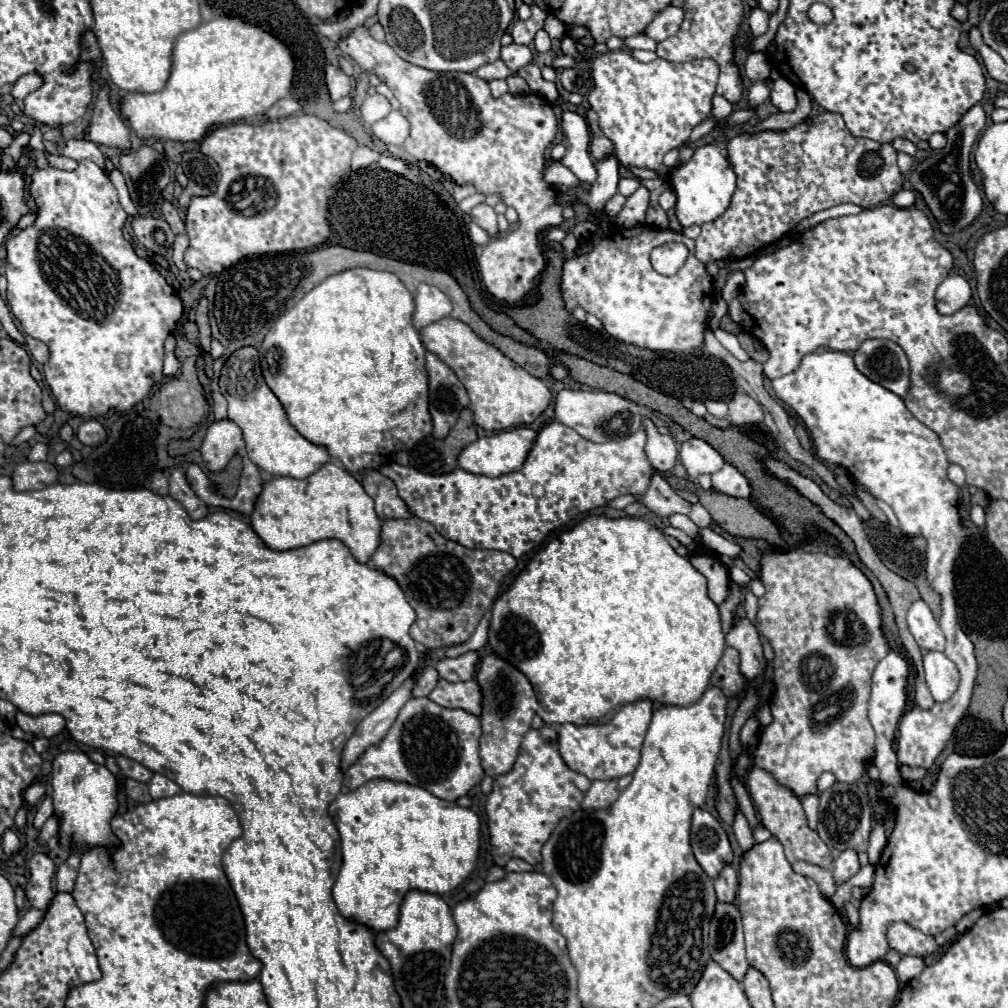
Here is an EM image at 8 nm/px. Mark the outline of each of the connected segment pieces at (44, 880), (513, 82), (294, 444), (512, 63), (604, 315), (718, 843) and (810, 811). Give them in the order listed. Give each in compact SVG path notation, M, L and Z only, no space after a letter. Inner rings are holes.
M34 853L28 865L30 865L30 879L26 885L26 897L32 903L32 907L48 909L54 897L52 877L56 873L56 867L46 853Z
M512 75L512 77L508 77L506 81L508 81L508 87L510 87L510 93L520 93L520 95L530 93L530 87L528 87L528 83L526 83L522 77Z
M244 345L244 347L240 347L240 349L236 349L228 359L226 359L226 363L224 363L224 367L222 367L222 375L220 375L220 381L218 381L218 385L220 385L220 391L222 391L222 395L226 397L226 401L228 401L228 419L230 421L234 421L240 429L242 429L242 435L244 435L244 441L246 441L246 451L248 451L248 457L250 457L250 461L254 463L254 465L258 465L258 473L259 469L264 469L264 471L268 471L270 475L288 475L288 477L296 477L296 479L304 479L304 477L308 477L308 475L312 475L316 469L320 469L324 463L328 463L330 461L330 455L326 453L326 449L324 447L318 447L318 445L314 445L314 443L310 443L310 441L306 441L292 425L290 425L290 421L288 421L288 417L286 417L286 411L284 411L284 407L282 407L282 403L278 401L278 397L270 391L270 387L266 385L266 381L264 381L264 377L262 377L262 369L260 369L260 353L258 353L258 349L256 347L252 347L252 345Z
M510 43L506 47L502 47L502 55L500 59L510 67L510 69L520 69L524 65L528 65L532 61L532 51L526 45L516 45Z
M648 225L622 229L622 233L616 233L614 237L600 237L594 243L580 245L580 251L576 257L564 259L560 293L564 297L564 305L568 311L572 311L574 307L582 307L586 313L596 315L602 321L604 329L618 341L652 349L652 351L696 351L706 331L706 311L714 301L712 277L708 275L704 263L700 263L694 257L694 241L684 237L684 233L678 233L672 229L652 229ZM622 241L626 249L618 247ZM672 241L684 243L690 253L686 263L678 269L678 273L664 277L652 269L650 251L658 245L672 243Z
M696 809L692 815L692 851L704 873L712 879L734 859L722 825L704 809Z
M808 795L808 797L802 797L802 807L804 807L804 813L806 813L808 825L810 825L812 829L816 829L816 811L818 811L818 795Z

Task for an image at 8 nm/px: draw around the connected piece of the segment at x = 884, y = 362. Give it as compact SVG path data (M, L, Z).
M868 339L854 351L854 365L868 379L904 397L908 389L908 359L900 345L888 339Z

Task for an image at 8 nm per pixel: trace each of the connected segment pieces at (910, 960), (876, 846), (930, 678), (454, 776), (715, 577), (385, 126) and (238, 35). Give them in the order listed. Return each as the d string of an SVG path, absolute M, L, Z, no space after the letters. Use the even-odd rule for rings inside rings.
M902 957L898 967L896 967L896 973L898 973L898 979L902 983L908 983L910 979L914 979L916 975L920 975L924 969L924 961L920 957Z
M880 821L880 823L876 823L876 827L874 827L872 833L870 833L868 851L866 851L872 865L878 863L878 859L880 859L880 855L882 855L882 851L884 851L884 843L886 843L886 827L884 827L884 823Z
M928 651L924 655L924 671L934 701L948 701L958 687L956 665L944 653Z
M412 697L400 709L388 735L378 745L368 747L356 763L346 769L344 785L352 791L372 779L406 781L428 789L440 799L456 801L458 797L468 795L468 791L484 777L478 757L480 733L478 717L462 709L444 709L426 697Z
M708 551L708 553L690 555L688 559L694 565L694 569L698 569L708 579L708 597L716 605L722 605L728 597L730 573L728 573L728 567L720 561L720 555L714 551Z
M396 97L392 99L388 99L388 103L390 103L390 107L392 107L392 113L388 113L382 121L374 123L374 125L372 125L372 133L374 133L380 141L384 141L386 145L402 145L402 143L406 141L406 137L408 137L410 125L408 125L406 117L400 113L400 107L402 107L400 101L398 101ZM392 99L398 103L398 109L394 109Z
M216 17L182 33L172 53L172 73L160 93L128 93L122 99L122 117L148 139L200 141L216 125L264 115L292 87L294 61L288 47L262 27L238 17Z

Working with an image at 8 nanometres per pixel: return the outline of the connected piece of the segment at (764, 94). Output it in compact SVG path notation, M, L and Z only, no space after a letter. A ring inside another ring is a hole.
M764 79L764 81L754 81L750 87L750 105L760 105L770 97L772 91L772 81Z

